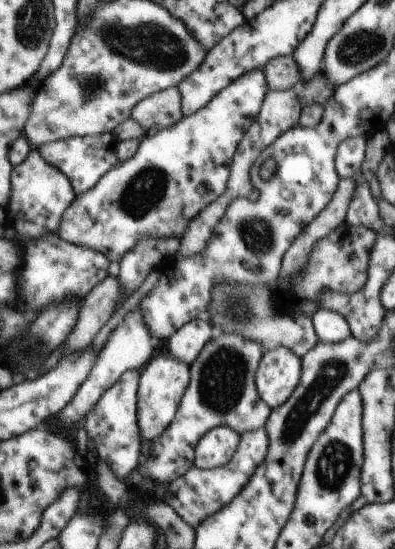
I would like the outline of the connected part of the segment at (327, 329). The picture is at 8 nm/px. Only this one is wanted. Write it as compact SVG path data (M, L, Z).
M319 308L312 315L312 322L319 342L336 344L351 336L347 320L334 310Z

